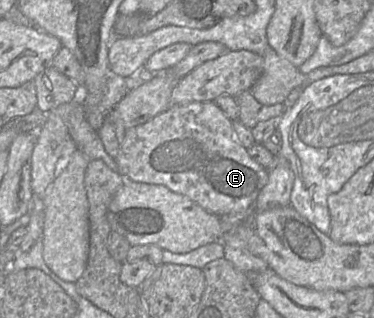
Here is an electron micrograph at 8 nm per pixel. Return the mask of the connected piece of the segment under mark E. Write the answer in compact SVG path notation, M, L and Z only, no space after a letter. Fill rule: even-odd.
M214 101L171 105L168 110L144 124L126 129L115 161L118 172L126 180L164 185L175 193L187 196L217 216L253 215L257 197L269 179L269 170L250 157L247 149L236 139L232 120Z

